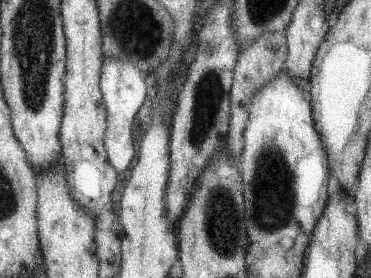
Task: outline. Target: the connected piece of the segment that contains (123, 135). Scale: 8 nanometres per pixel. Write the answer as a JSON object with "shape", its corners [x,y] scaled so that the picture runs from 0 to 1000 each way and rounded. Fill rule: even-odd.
{"shape":[[[280,205],[272,227],[267,309],[272,356],[283,378],[283,468],[278,518],[294,590],[315,622],[334,615],[356,565],[356,428],[388,363],[388,266],[356,230],[313,209]]]}

